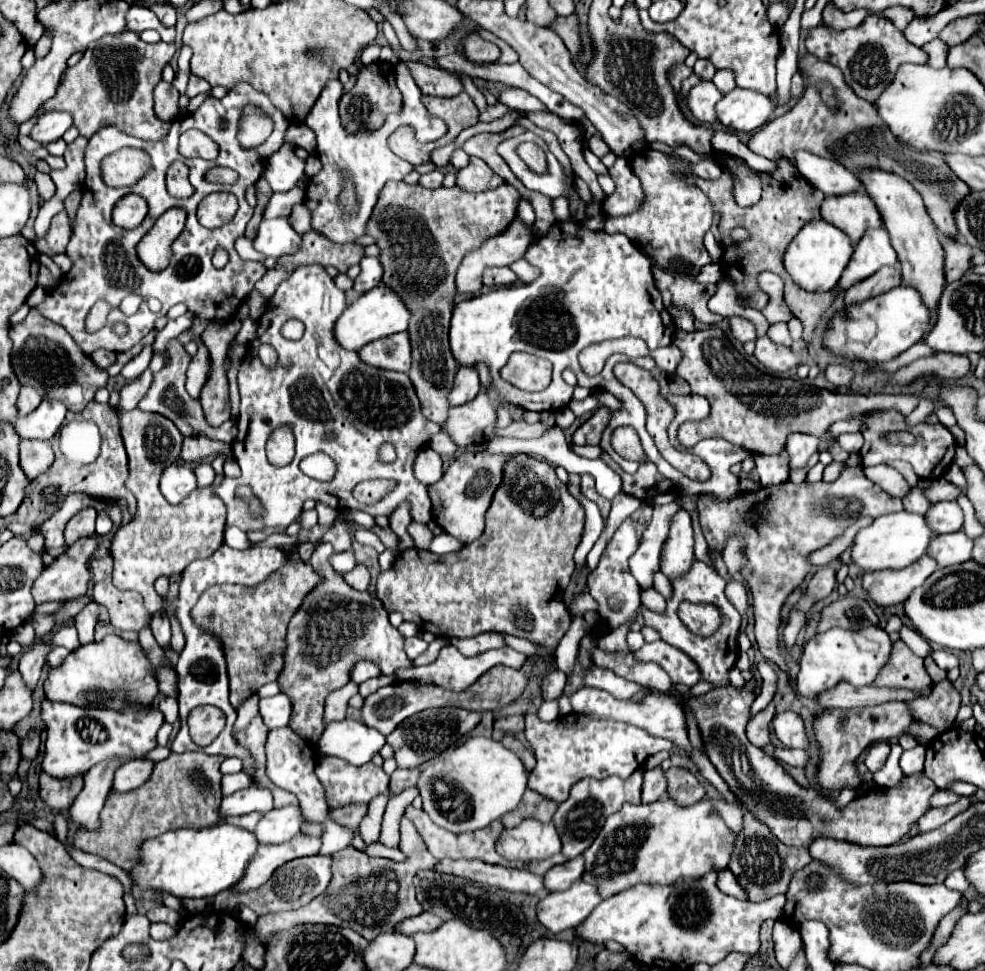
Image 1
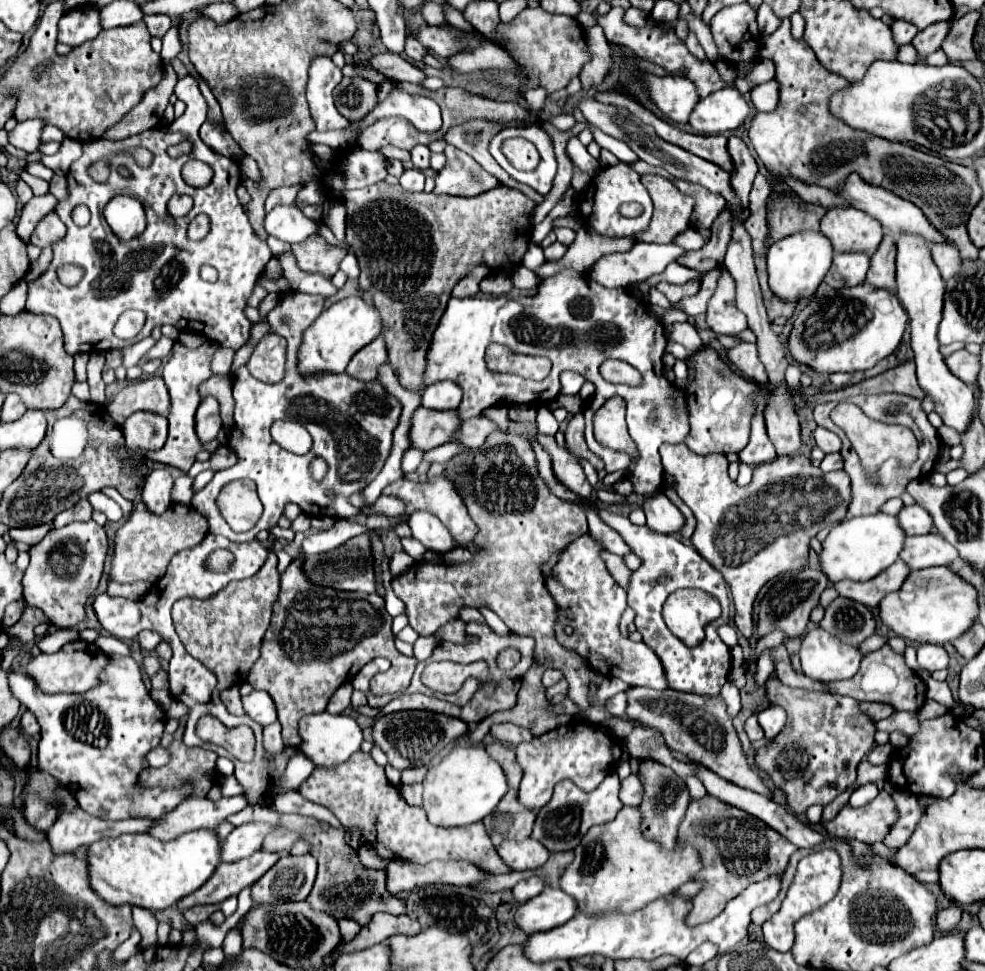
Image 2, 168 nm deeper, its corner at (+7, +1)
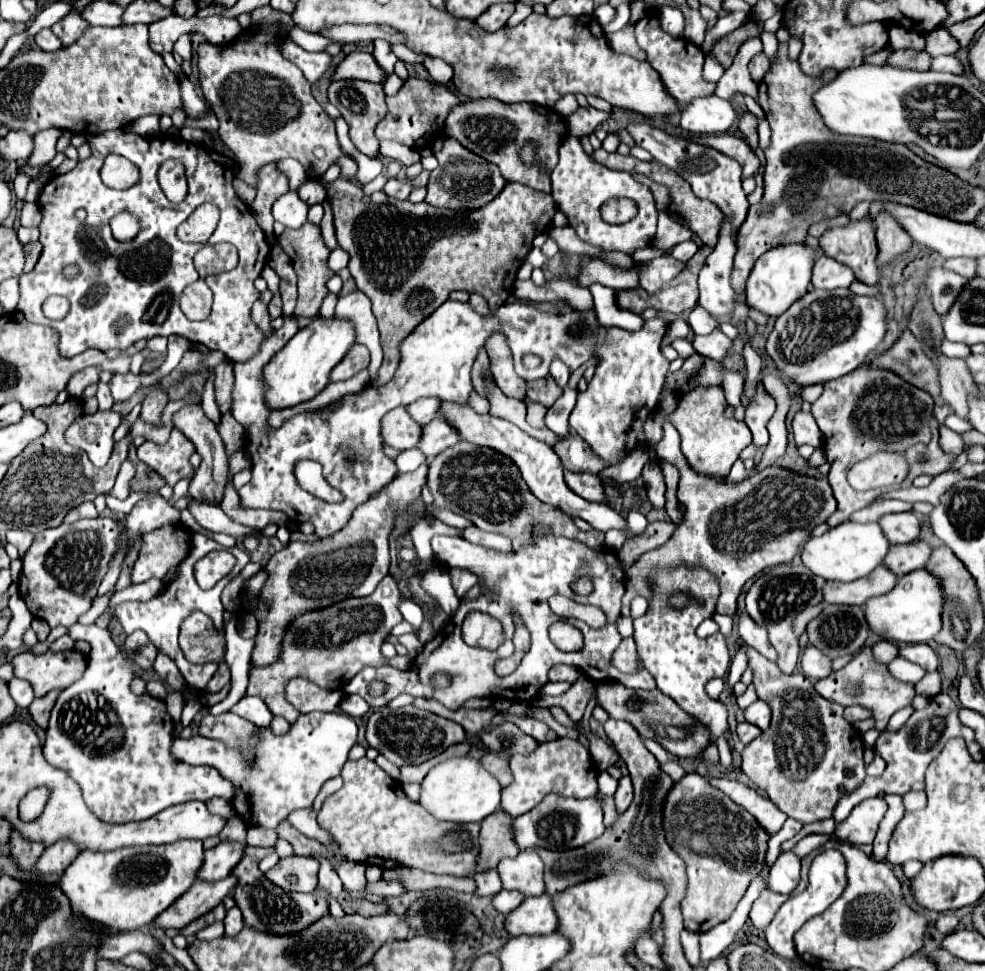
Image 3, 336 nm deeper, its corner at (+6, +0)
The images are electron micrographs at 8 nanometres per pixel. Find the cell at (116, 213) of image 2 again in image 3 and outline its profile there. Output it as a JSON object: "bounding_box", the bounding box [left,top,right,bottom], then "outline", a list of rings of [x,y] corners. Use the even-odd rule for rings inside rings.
{"bounding_box":[111,213,139,241],"outline":[[[119,213],[111,221],[111,229],[113,229],[113,237],[117,241],[129,241],[131,237],[135,237],[135,233],[139,233],[139,223],[137,223],[137,219],[133,215]]]}

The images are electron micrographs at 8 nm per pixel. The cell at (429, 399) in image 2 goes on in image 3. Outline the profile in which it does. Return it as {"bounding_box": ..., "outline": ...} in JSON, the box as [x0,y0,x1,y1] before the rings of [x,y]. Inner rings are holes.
{"bounding_box":[407,397,439,425],"outline":[[[425,397],[411,405],[407,405],[407,413],[413,417],[413,421],[427,425],[431,419],[439,415],[439,399],[437,397]]]}

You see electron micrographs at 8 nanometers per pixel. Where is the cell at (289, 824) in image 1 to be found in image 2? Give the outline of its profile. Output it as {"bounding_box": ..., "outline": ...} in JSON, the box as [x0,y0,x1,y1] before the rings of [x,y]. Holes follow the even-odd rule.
{"bounding_box":[222,822,274,862],"outline":[[[250,822],[236,826],[230,836],[222,842],[222,862],[242,860],[262,848],[264,838],[274,830],[268,822]]]}

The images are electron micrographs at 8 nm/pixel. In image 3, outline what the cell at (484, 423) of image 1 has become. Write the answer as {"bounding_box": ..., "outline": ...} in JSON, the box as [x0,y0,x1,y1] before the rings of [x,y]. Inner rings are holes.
{"bounding_box":[381,407,421,451],"outline":[[[405,407],[391,409],[381,421],[381,433],[383,433],[383,445],[389,445],[397,451],[413,449],[419,443],[421,437],[421,425],[415,423]]]}

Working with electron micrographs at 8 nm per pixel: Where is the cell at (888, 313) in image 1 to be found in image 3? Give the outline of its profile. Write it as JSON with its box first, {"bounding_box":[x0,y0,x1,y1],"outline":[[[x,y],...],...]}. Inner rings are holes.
{"bounding_box":[767,289,887,387],"outline":[[[835,289],[835,291],[807,291],[799,301],[795,301],[777,321],[773,331],[767,339],[767,353],[773,359],[775,367],[787,375],[799,387],[809,387],[817,383],[827,383],[831,379],[839,379],[853,369],[861,367],[865,357],[881,343],[887,331],[887,311],[883,301],[877,297],[859,297],[853,295],[849,289]]]}

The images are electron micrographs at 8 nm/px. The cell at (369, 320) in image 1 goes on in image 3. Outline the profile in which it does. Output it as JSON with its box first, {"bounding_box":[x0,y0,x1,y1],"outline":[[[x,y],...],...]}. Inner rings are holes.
{"bounding_box":[263,319,355,409],"outline":[[[313,319],[307,327],[303,327],[301,331],[295,333],[295,337],[291,337],[291,341],[263,367],[263,391],[265,391],[265,405],[269,409],[285,409],[285,407],[293,407],[297,403],[309,401],[313,399],[317,393],[321,393],[327,383],[329,383],[329,371],[345,357],[347,349],[355,343],[355,329],[349,321],[321,321],[321,319]]]}

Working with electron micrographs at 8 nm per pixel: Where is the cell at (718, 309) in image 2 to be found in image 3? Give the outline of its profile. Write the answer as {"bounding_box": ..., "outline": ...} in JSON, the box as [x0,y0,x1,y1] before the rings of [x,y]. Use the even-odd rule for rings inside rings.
{"bounding_box":[699,215,735,317],"outline":[[[725,215],[719,229],[719,241],[699,271],[699,305],[713,317],[725,317],[733,311],[735,293],[731,289],[731,269],[735,251],[735,241],[731,241],[731,221],[727,221]]]}

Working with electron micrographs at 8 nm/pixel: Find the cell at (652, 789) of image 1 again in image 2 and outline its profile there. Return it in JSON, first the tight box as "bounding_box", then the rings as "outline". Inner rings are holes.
{"bounding_box":[620,774,642,806],"outline":[[[630,774],[626,780],[622,780],[622,790],[620,790],[620,800],[624,806],[638,806],[642,804],[642,780],[636,774]]]}

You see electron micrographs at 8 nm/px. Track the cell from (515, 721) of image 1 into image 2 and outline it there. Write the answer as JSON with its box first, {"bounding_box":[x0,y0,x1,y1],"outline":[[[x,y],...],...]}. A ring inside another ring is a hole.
{"bounding_box":[490,724,532,746],"outline":[[[494,724],[490,728],[490,734],[492,734],[492,738],[496,738],[504,744],[512,744],[512,746],[532,740],[530,730],[526,730],[522,726],[516,726],[516,724]]]}

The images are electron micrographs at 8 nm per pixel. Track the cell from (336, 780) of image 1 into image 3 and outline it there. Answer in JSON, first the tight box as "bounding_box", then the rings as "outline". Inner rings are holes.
{"bounding_box":[277,757,501,897],"outline":[[[363,757],[357,761],[347,761],[343,771],[343,789],[331,795],[317,821],[337,845],[337,853],[321,845],[315,839],[301,835],[287,821],[277,825],[277,835],[293,845],[295,855],[301,857],[325,857],[337,871],[343,861],[377,865],[381,869],[395,867],[417,867],[421,871],[455,875],[455,877],[473,877],[475,875],[475,895],[493,897],[501,891],[501,881],[495,869],[475,873],[475,863],[479,855],[479,825],[477,823],[447,823],[435,821],[419,803],[407,799],[401,789],[401,783],[391,779],[375,761]]]}

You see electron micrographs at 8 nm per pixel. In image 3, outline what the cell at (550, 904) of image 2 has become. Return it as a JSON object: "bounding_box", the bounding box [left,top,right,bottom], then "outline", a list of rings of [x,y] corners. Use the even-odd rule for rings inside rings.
{"bounding_box":[505,895,557,935],"outline":[[[549,895],[527,897],[505,917],[505,931],[515,935],[551,935],[557,929],[557,917]]]}

